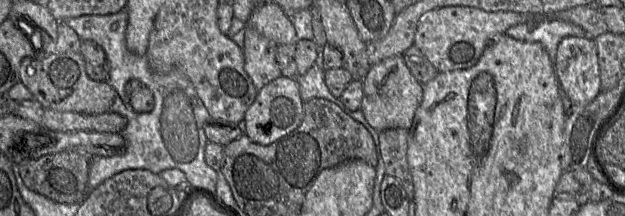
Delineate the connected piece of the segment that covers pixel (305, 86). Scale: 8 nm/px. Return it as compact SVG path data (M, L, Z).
M315 63L304 75L298 75L296 77L296 81L299 84L300 96L303 102L312 98L327 99L335 103L341 110L363 126L369 125L362 111L350 110L339 98L336 98L331 94L324 80L325 69L326 68L321 68Z

